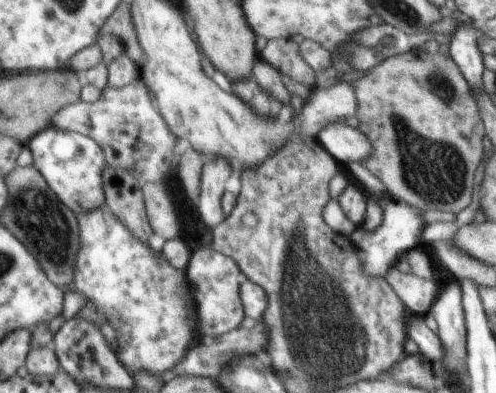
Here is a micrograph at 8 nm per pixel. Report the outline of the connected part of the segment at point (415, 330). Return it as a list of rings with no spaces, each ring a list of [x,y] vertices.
[[[409,313],[407,324],[407,338],[411,338],[417,344],[420,353],[424,357],[439,361],[446,358],[446,352],[438,334],[427,327],[424,317]]]

